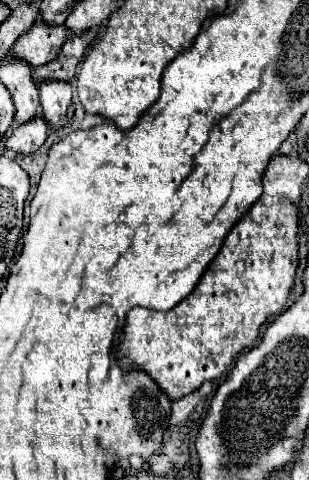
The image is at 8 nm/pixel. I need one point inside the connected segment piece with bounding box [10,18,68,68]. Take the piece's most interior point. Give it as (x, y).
(42, 42)

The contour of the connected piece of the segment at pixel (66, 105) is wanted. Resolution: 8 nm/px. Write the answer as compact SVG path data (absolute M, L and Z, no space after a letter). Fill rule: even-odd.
M46 80L40 84L40 104L44 108L44 118L52 128L62 128L74 116L72 90L68 82Z

